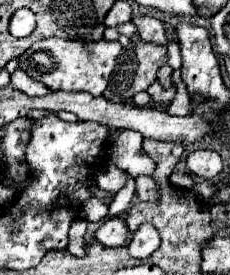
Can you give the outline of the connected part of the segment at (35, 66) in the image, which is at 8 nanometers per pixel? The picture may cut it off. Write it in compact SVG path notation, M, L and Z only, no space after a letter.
M45 38L35 42L21 58L19 68L25 70L35 80L43 82L51 90L65 90L65 92L89 92L93 96L101 96L111 80L111 72L115 70L115 60L121 52L119 42L75 42L75 40L61 40L61 38Z

